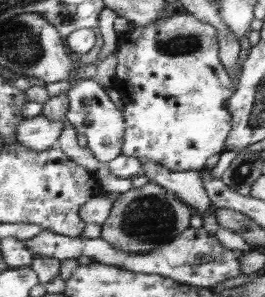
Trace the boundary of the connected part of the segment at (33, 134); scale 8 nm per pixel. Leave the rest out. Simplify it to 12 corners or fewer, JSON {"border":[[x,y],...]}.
{"border":[[42,114],[24,119],[16,143],[31,150],[57,146],[66,122]]}

